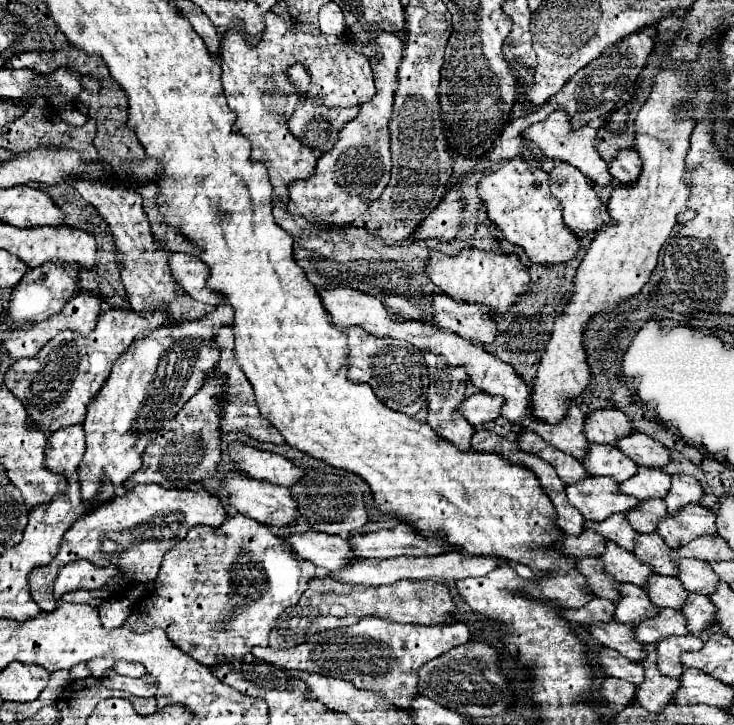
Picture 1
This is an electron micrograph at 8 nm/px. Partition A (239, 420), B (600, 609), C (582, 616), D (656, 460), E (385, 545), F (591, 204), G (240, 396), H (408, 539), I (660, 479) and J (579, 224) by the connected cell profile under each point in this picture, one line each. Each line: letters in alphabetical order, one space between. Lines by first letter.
A G
B C
D
E H
F J
I

